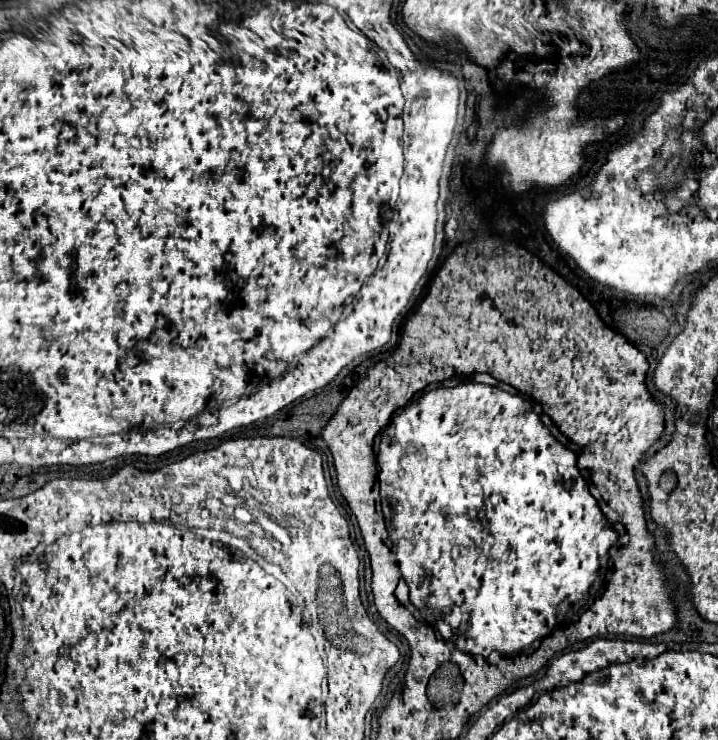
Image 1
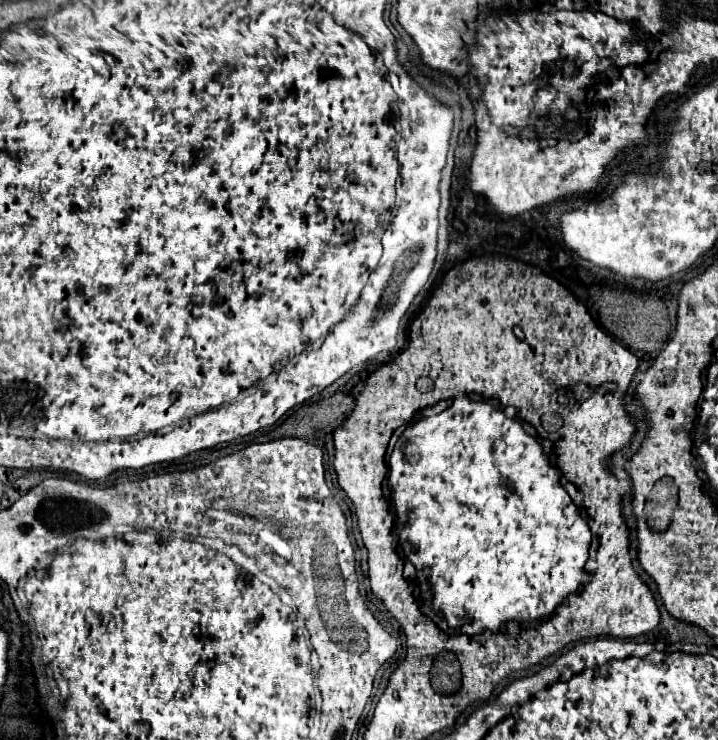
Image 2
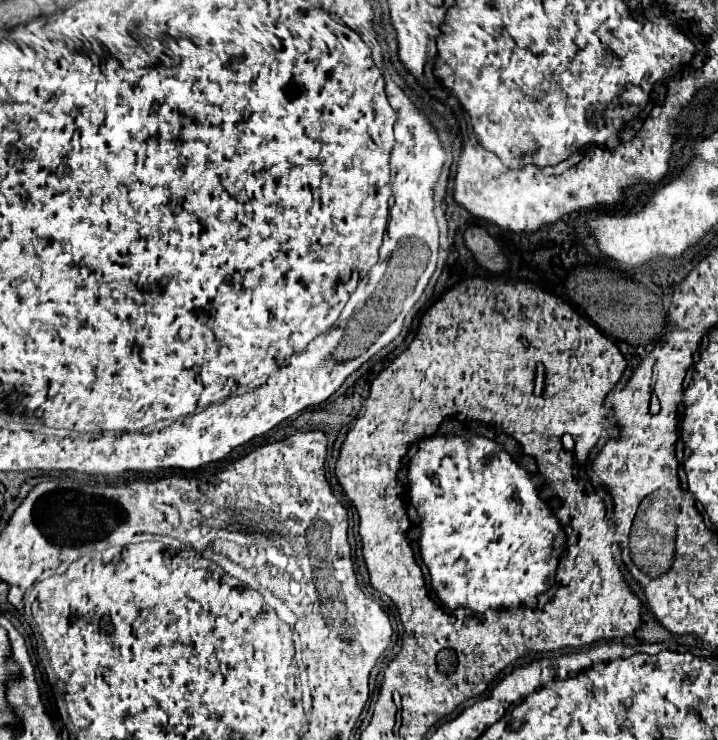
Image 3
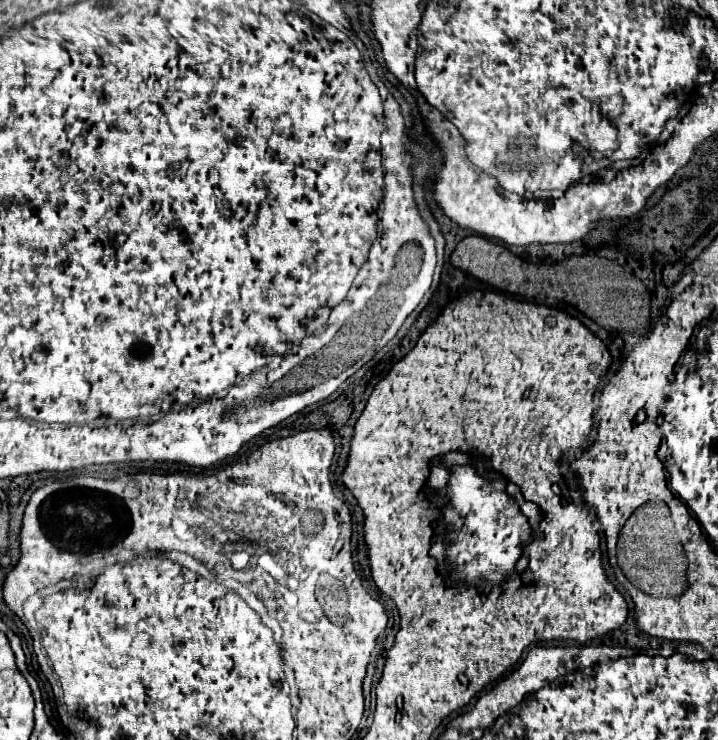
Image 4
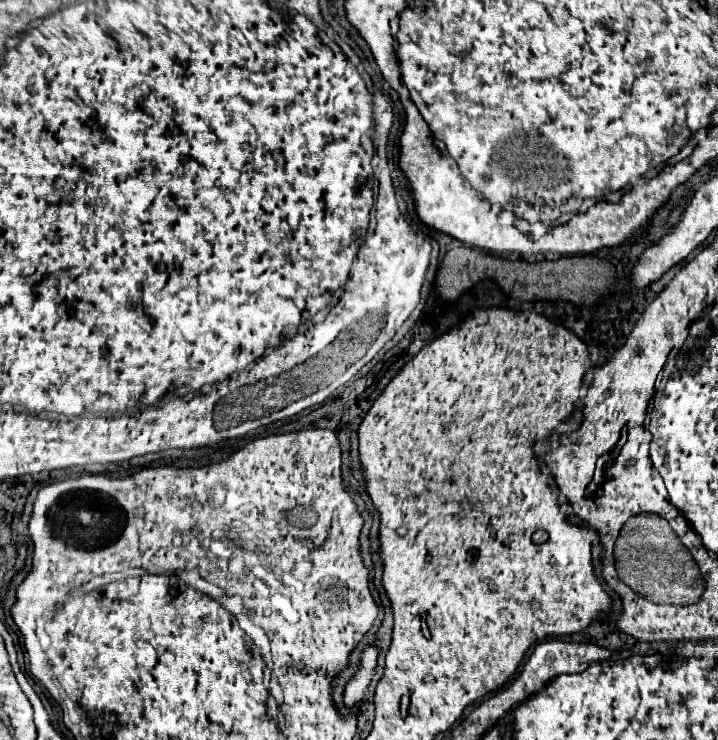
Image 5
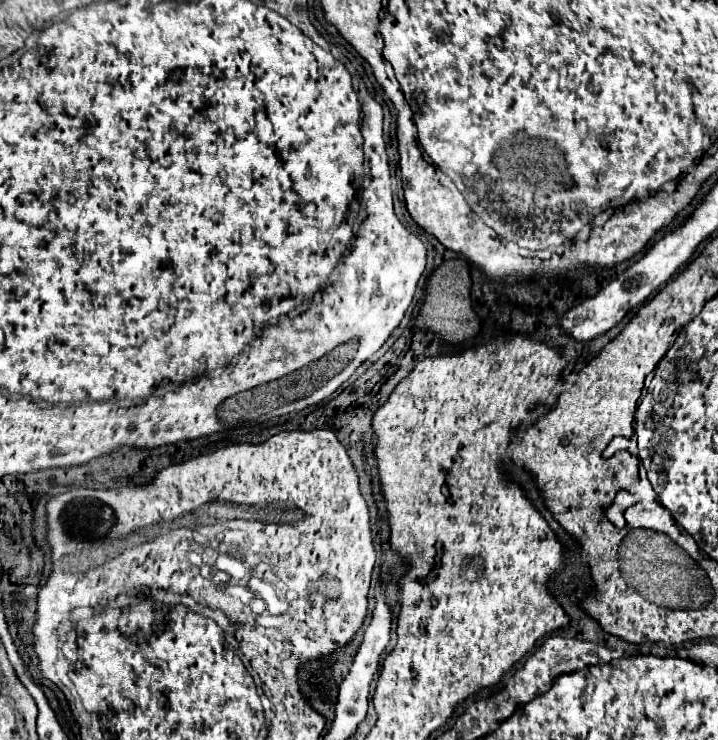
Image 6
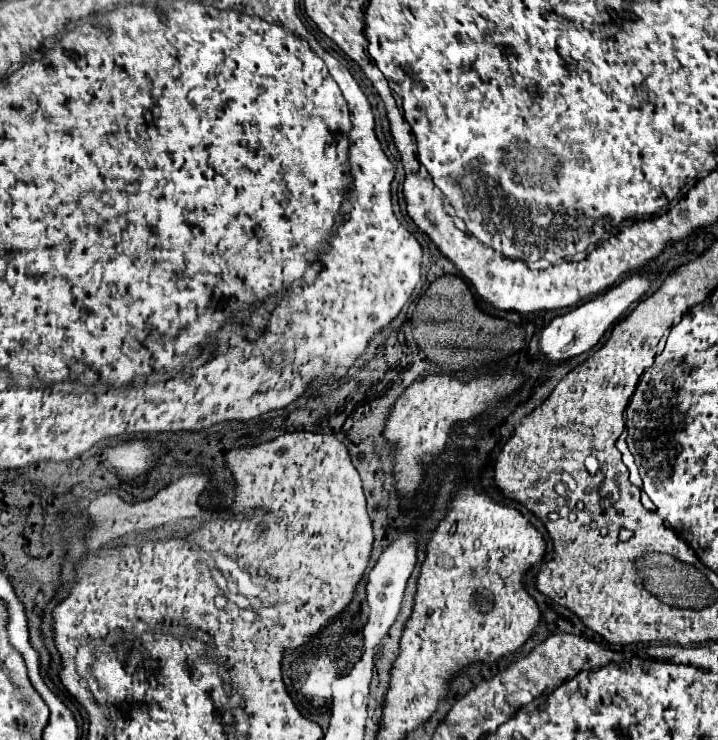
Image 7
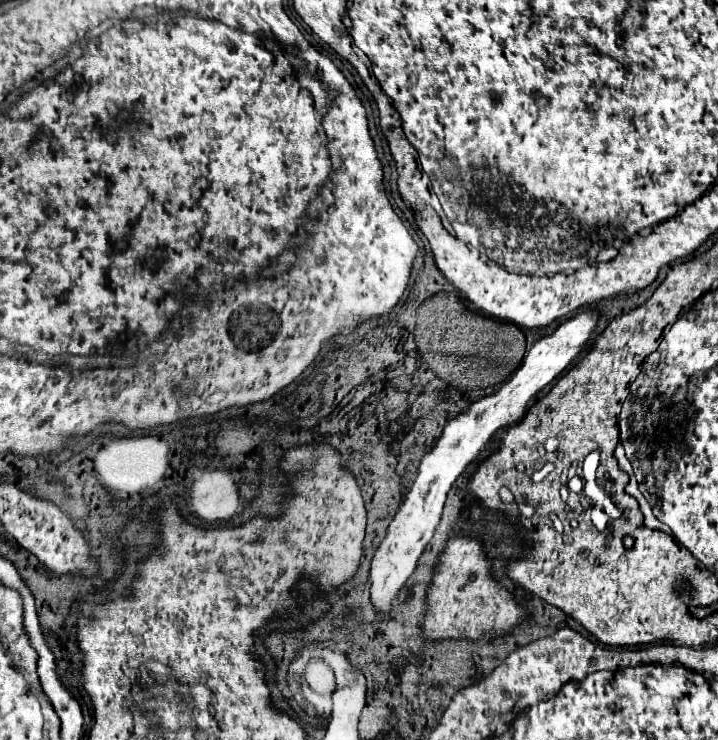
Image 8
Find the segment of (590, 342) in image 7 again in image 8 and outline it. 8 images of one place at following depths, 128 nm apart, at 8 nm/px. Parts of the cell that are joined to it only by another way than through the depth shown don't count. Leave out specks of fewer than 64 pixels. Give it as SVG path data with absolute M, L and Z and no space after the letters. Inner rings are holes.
M580 312L570 320L562 322L554 334L544 336L532 346L532 350L524 356L520 368L512 374L512 378L506 384L502 384L498 392L484 396L480 400L474 400L456 418L446 422L446 426L442 428L442 436L436 440L434 448L422 458L418 476L414 484L408 488L406 496L402 498L402 504L388 526L388 534L384 536L384 540L380 542L374 554L372 568L370 568L370 582L372 582L370 594L372 594L374 606L378 606L382 614L390 612L394 598L398 596L404 582L412 576L418 558L422 556L424 548L432 540L434 530L440 524L446 494L454 484L454 480L466 470L470 462L476 460L482 446L490 440L490 436L498 428L504 428L522 420L530 398L534 398L538 390L550 384L584 350L590 334L596 328L596 320L598 320L598 314Z

